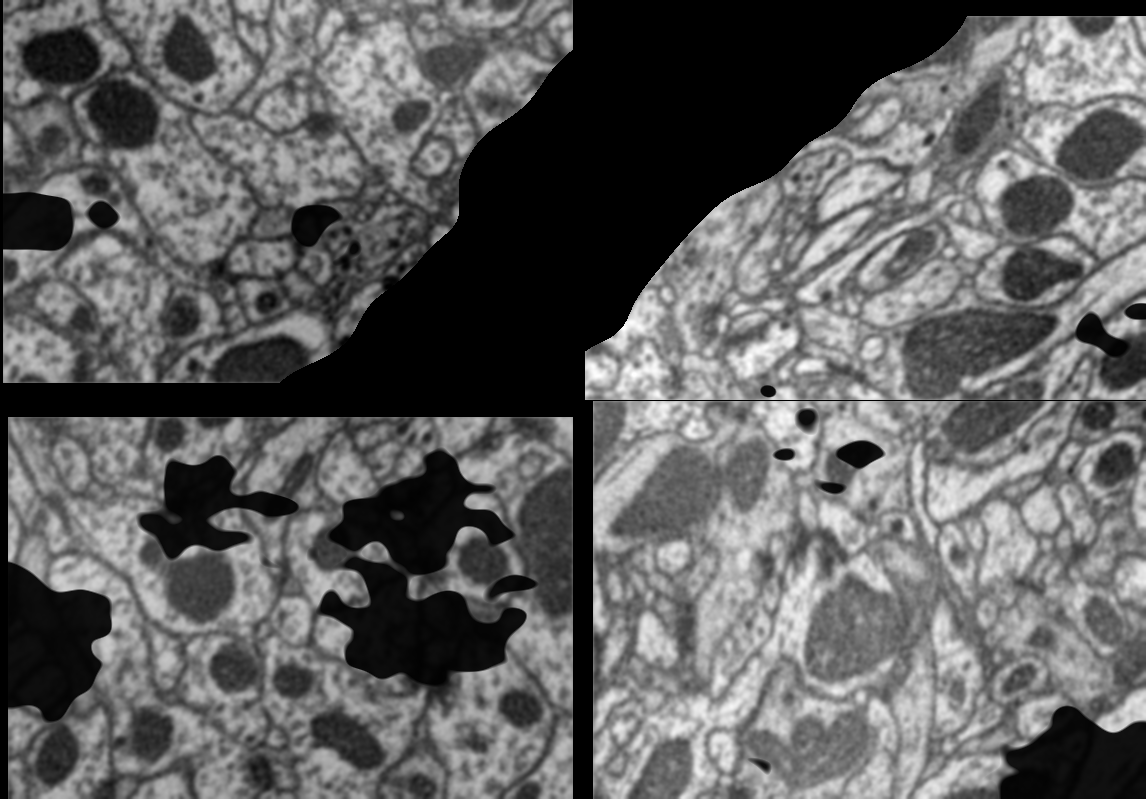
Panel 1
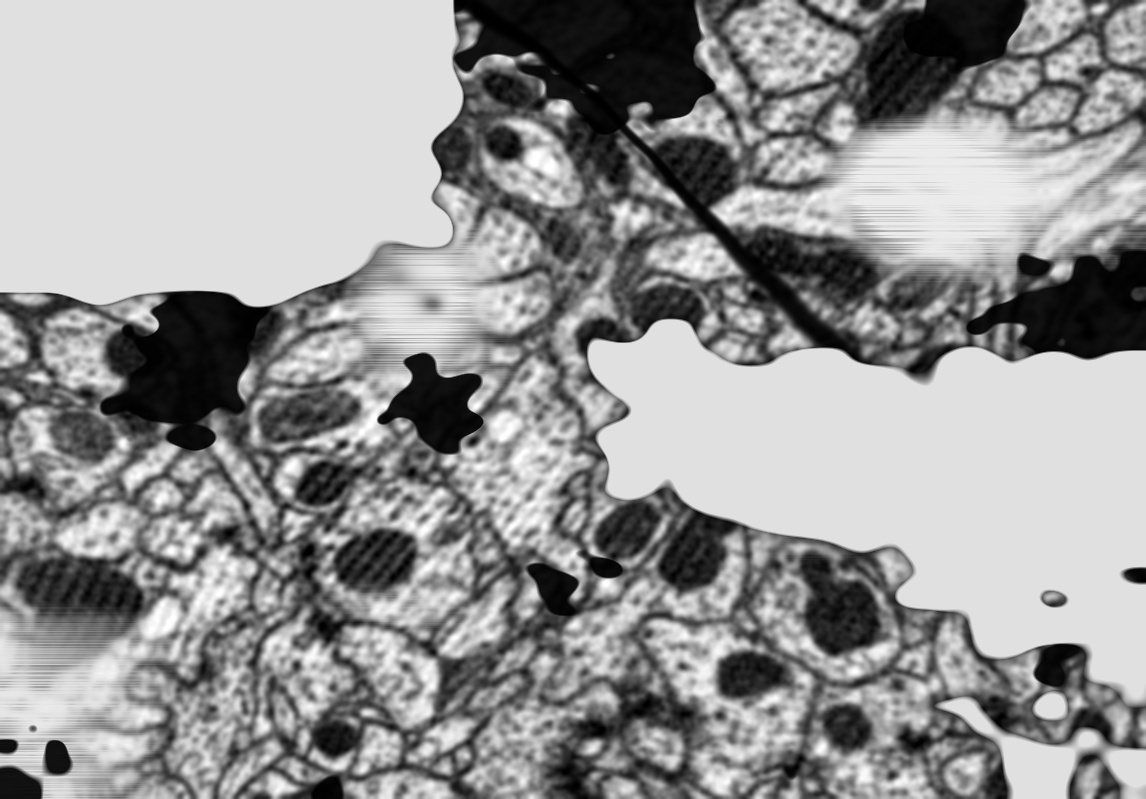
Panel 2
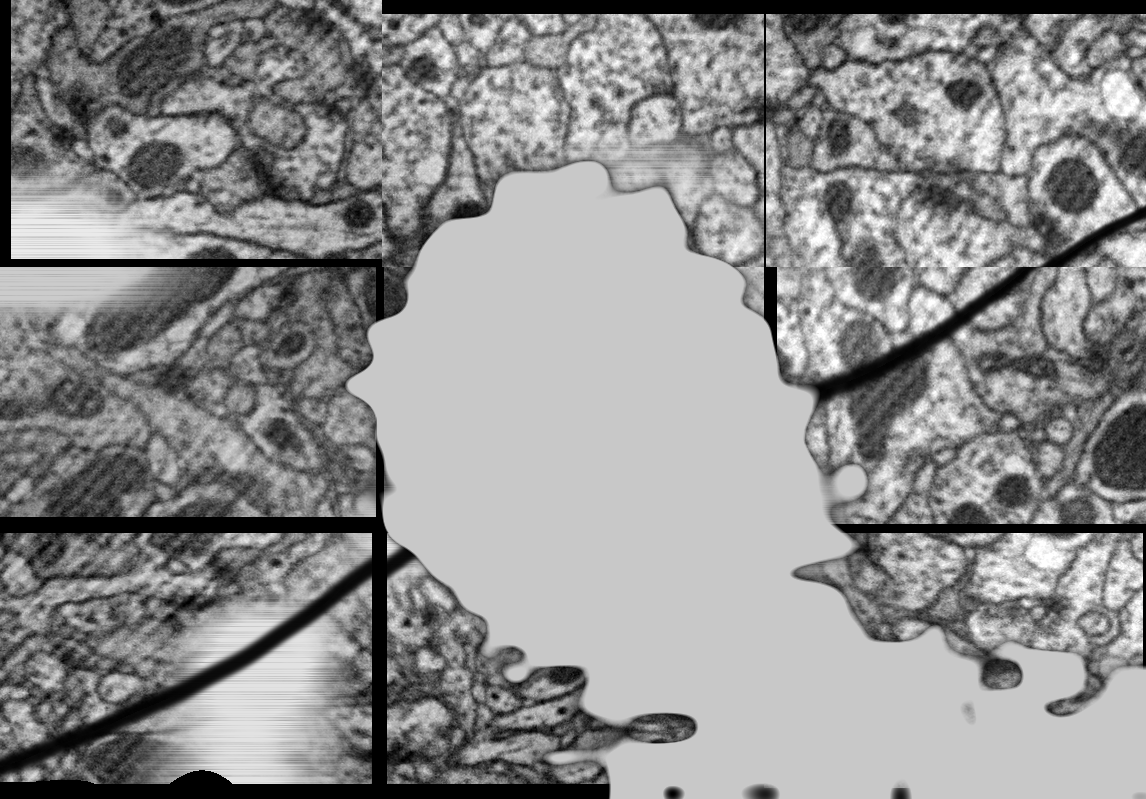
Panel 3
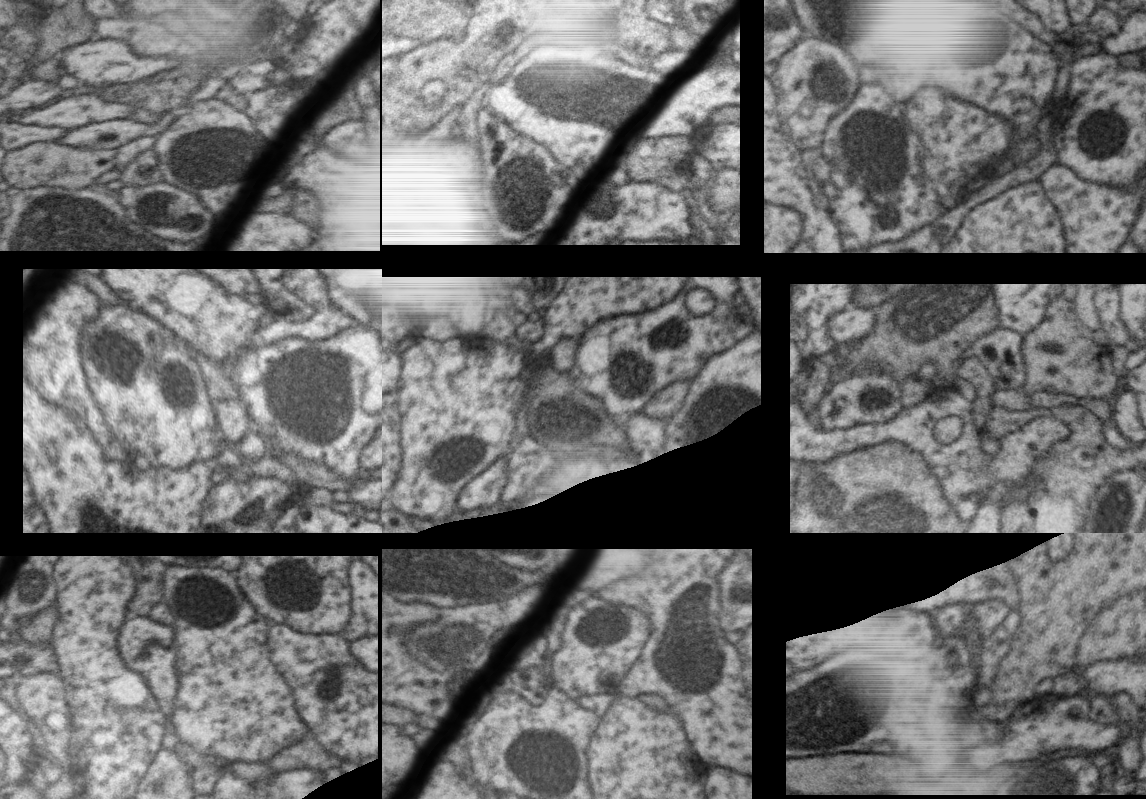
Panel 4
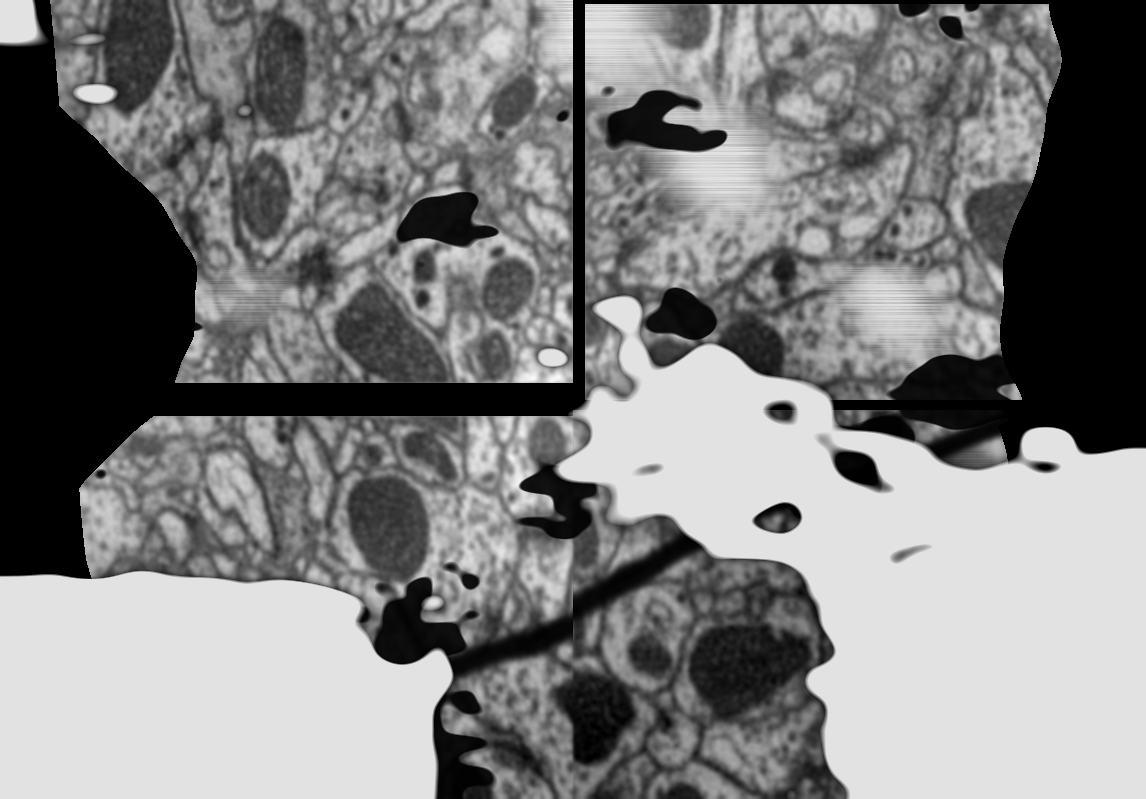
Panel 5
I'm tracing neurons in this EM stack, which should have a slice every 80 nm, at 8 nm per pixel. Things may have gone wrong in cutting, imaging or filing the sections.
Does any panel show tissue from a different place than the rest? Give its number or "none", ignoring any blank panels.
2

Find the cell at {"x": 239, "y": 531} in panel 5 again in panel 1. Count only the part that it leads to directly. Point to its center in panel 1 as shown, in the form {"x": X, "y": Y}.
{"x": 908, "y": 143}

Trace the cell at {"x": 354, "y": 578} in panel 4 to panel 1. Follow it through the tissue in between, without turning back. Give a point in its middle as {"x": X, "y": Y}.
{"x": 255, "y": 39}

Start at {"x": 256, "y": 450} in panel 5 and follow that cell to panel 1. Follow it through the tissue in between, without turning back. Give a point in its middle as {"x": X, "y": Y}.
{"x": 822, "y": 289}

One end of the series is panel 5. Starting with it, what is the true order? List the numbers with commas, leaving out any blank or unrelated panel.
5, 4, 3, 1

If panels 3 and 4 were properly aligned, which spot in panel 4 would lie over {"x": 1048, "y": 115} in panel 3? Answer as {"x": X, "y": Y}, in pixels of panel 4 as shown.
{"x": 1104, "y": 200}

